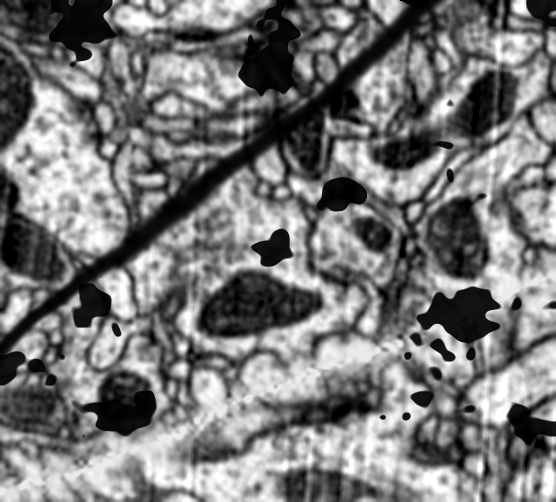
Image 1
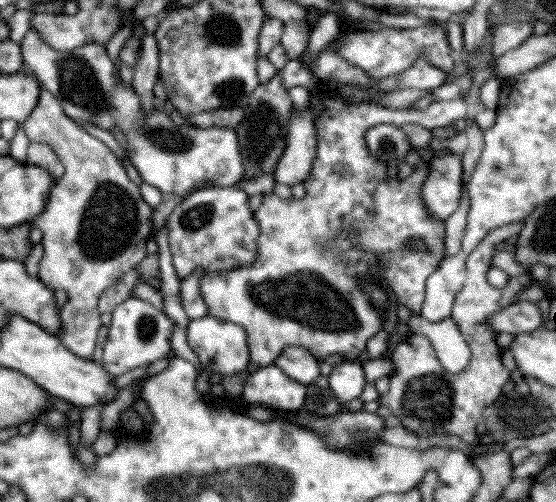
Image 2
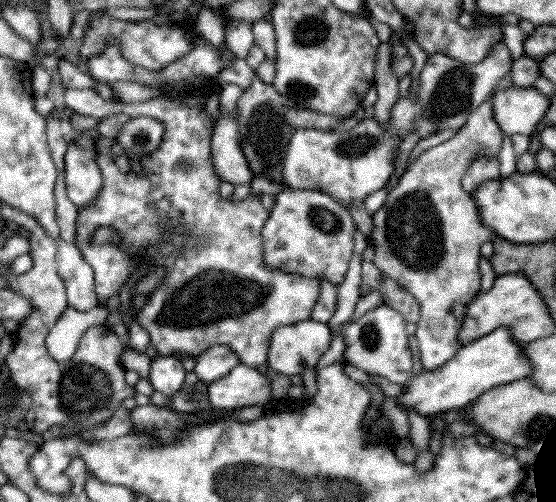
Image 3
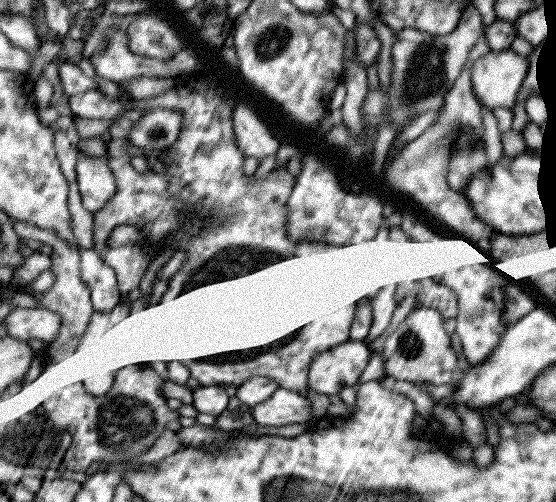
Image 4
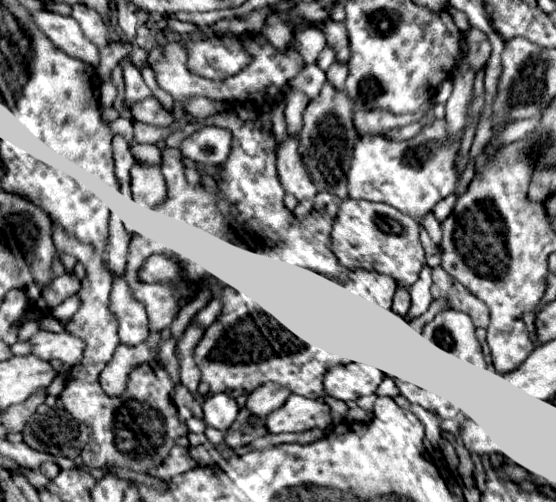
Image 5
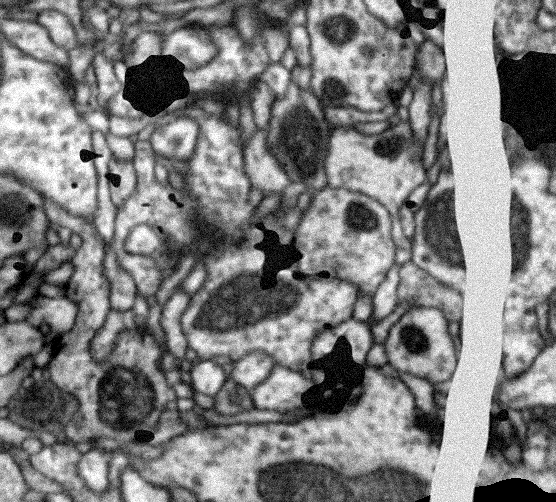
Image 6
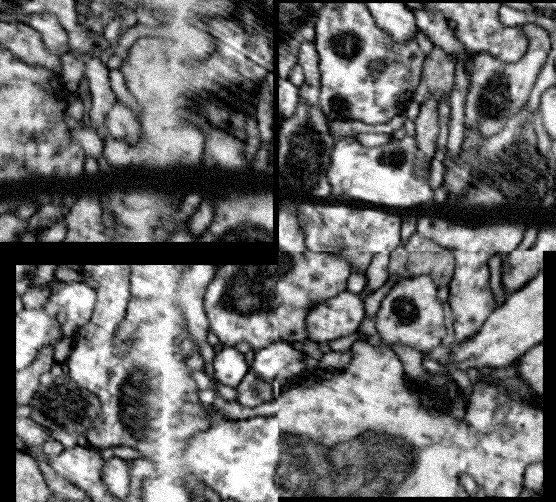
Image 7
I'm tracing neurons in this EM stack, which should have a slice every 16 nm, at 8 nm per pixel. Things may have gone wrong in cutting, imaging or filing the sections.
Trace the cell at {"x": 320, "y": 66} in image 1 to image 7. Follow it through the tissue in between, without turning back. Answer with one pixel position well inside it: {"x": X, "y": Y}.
{"x": 308, "y": 58}

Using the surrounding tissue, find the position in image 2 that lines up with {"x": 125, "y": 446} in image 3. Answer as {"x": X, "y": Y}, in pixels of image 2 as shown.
{"x": 384, "y": 454}

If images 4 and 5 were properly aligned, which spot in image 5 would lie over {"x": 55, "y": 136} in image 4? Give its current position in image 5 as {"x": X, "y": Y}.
{"x": 113, "y": 138}

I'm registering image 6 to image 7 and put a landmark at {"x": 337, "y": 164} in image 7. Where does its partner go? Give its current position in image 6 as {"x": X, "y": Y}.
{"x": 335, "y": 154}

